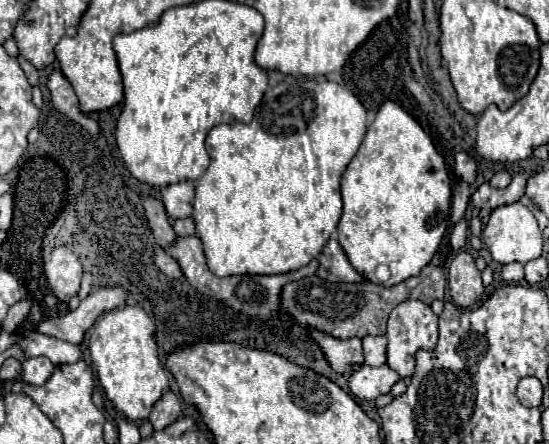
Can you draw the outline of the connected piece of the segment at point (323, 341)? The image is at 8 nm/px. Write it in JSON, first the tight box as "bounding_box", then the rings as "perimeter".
{"bounding_box":[308,327,364,375],"perimeter":[[[308,327],[308,333],[314,339],[314,343],[322,349],[322,353],[334,373],[338,373],[338,375],[354,373],[364,363],[360,339],[336,339],[314,327]]]}

